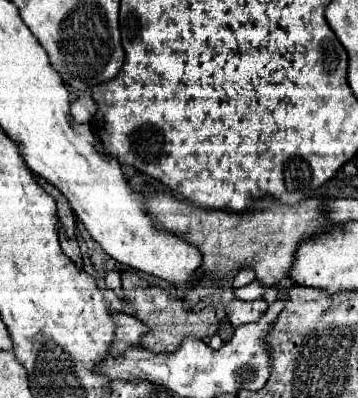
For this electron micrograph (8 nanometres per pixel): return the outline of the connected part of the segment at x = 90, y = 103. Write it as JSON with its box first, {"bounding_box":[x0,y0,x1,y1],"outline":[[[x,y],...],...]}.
{"bounding_box":[70,97,96,123],"outline":[[[80,97],[70,105],[70,113],[76,123],[88,123],[96,111],[96,103],[92,97]]]}

